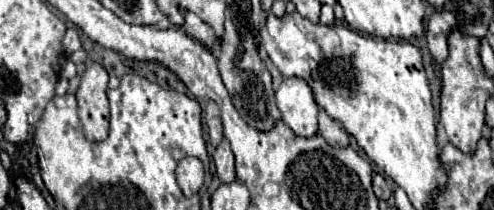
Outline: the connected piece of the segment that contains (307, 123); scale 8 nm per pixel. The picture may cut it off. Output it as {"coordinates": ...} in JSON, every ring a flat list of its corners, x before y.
{"coordinates":[[299,77,283,79,275,93,277,107,281,111,283,123,293,129,299,137,311,137,317,133,317,113,319,105,313,99,309,85]]}

